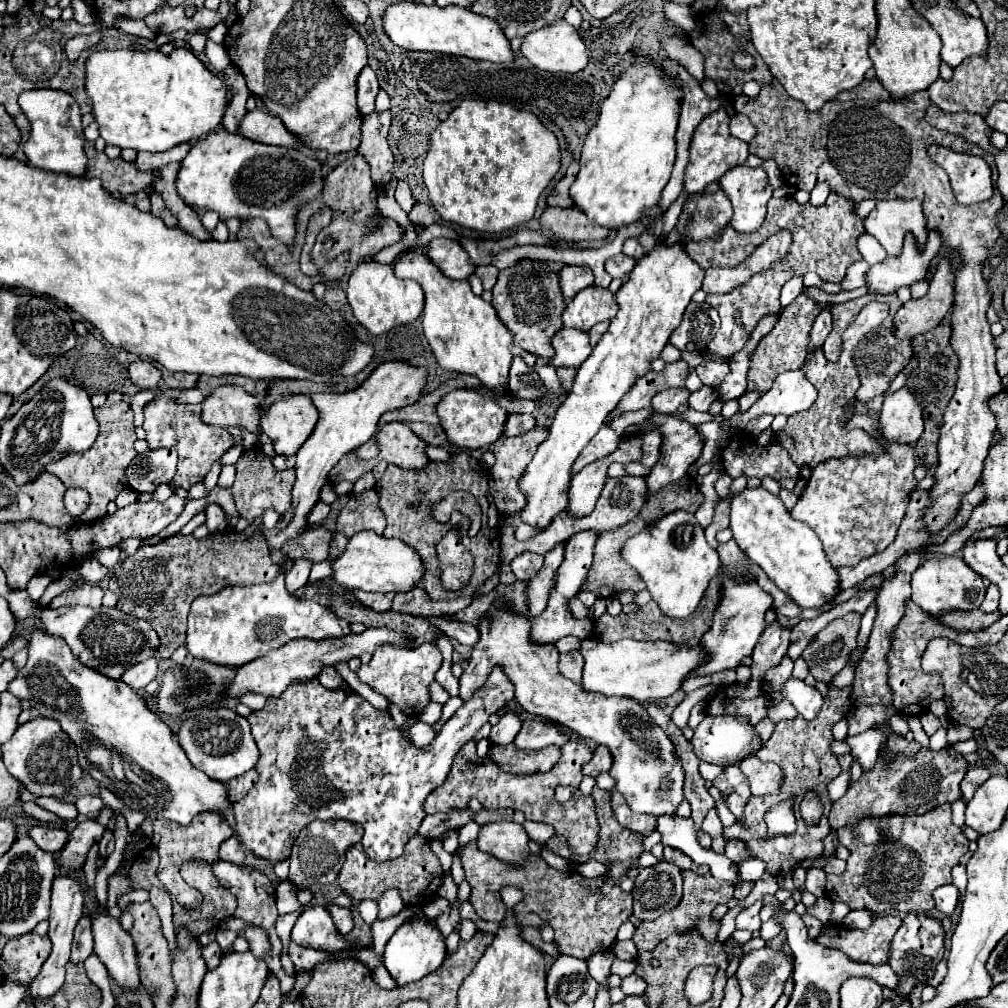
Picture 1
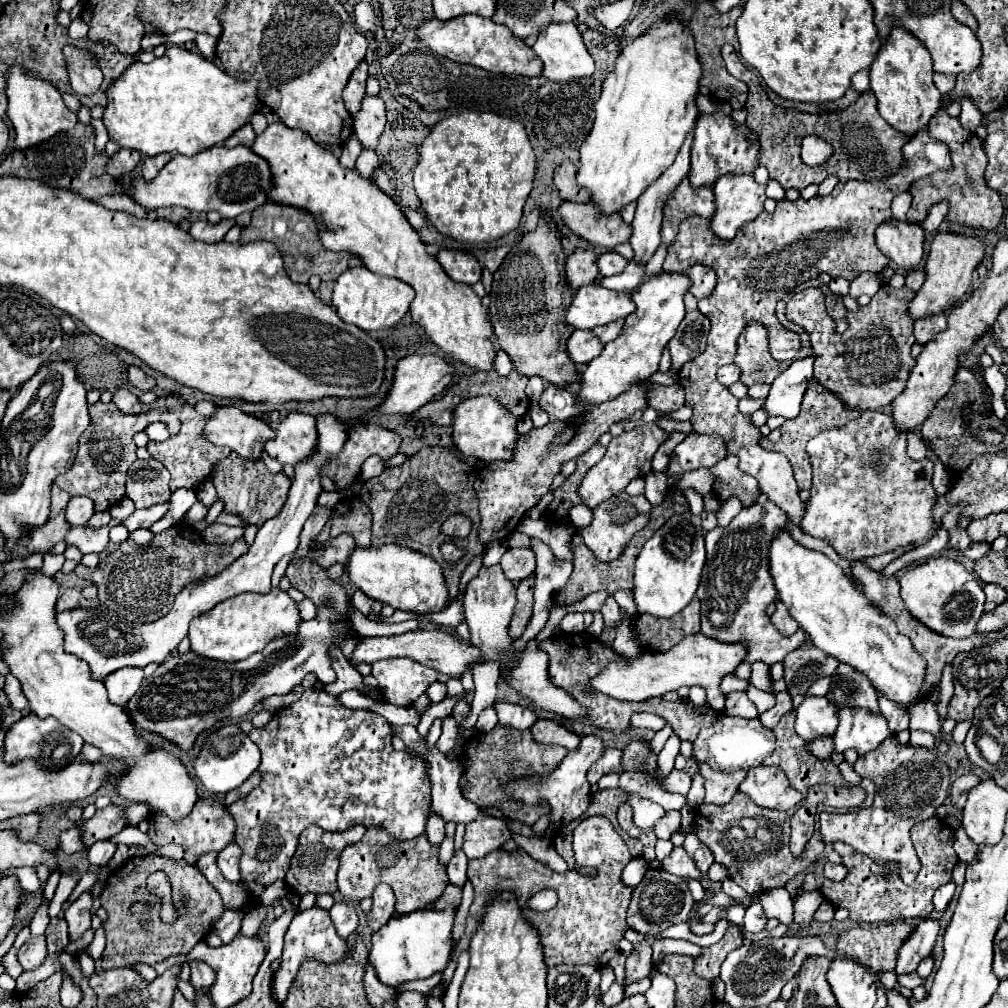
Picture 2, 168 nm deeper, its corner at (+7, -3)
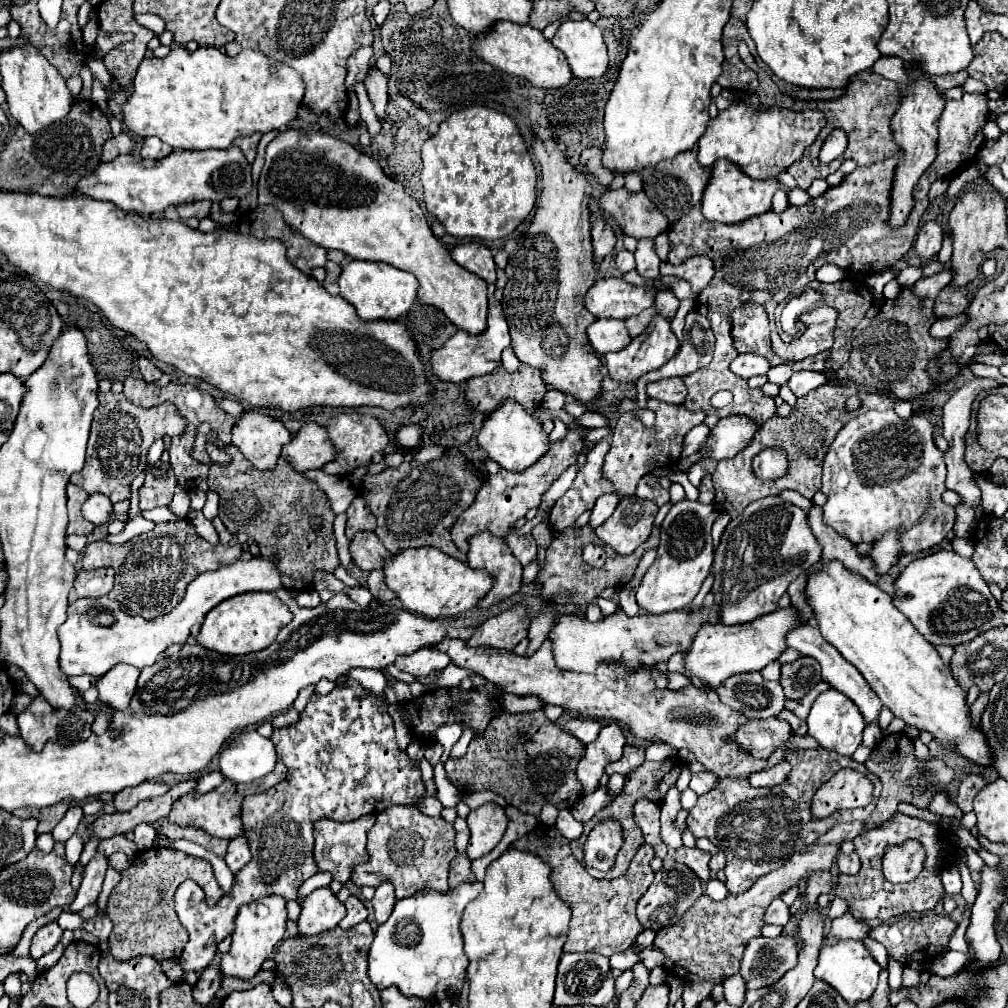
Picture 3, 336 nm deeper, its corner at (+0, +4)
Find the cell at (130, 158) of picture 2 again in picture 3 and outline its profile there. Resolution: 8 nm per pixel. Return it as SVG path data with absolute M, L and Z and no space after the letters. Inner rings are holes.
M119 134L117 138L111 138L105 142L103 146L103 162L111 162L115 160L117 156L123 156L123 154L131 154L135 150L135 142L127 136L127 134Z

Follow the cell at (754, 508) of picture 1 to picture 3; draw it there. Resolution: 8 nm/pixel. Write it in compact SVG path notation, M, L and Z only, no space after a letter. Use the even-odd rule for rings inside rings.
M819 560L819 568L807 576L805 596L823 638L863 674L897 718L919 730L929 730L939 742L959 750L967 760L991 766L991 750L985 736L969 722L965 692L945 668L937 650L893 606L893 598L887 592L849 570L841 560Z

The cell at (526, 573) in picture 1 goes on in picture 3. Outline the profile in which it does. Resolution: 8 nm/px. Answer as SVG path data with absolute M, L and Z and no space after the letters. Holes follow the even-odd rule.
M509 534L507 546L511 548L513 556L521 562L521 566L527 566L537 558L537 542L535 542L535 538L531 534L527 534L527 536Z

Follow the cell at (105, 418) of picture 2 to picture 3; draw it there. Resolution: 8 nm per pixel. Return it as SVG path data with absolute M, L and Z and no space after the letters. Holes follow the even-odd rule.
M101 394L99 408L93 414L91 436L87 444L87 462L81 472L71 476L71 482L89 494L105 494L113 504L131 498L131 482L145 470L147 450L159 436L183 434L187 420L179 414L171 402L157 404L153 408L141 408L131 404L123 394Z

